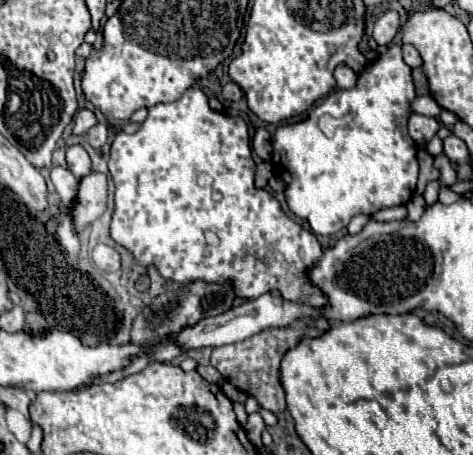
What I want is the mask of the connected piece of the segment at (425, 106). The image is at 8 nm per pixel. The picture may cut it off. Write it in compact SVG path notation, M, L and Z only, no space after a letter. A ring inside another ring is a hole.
M423 95L423 97L417 97L411 103L411 111L421 113L421 115L427 115L427 117L439 117L441 107L437 105L437 101L431 95Z

